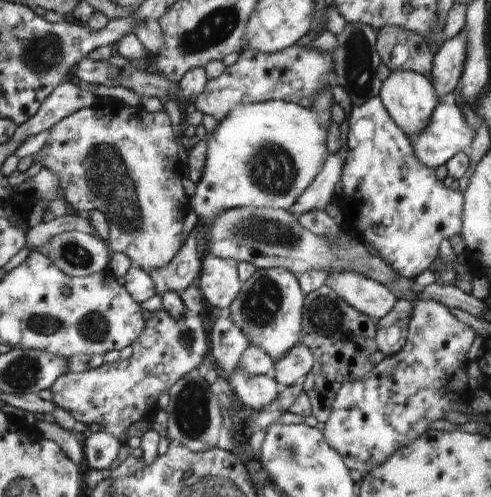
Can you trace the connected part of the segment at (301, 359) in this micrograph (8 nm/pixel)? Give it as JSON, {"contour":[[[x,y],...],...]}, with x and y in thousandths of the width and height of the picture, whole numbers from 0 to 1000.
{"contour":[[[603,690],[587,714],[566,722],[558,730],[562,755],[558,765],[580,777],[603,773],[603,767],[621,763],[623,755],[635,746],[640,718],[635,706],[619,690]]]}

